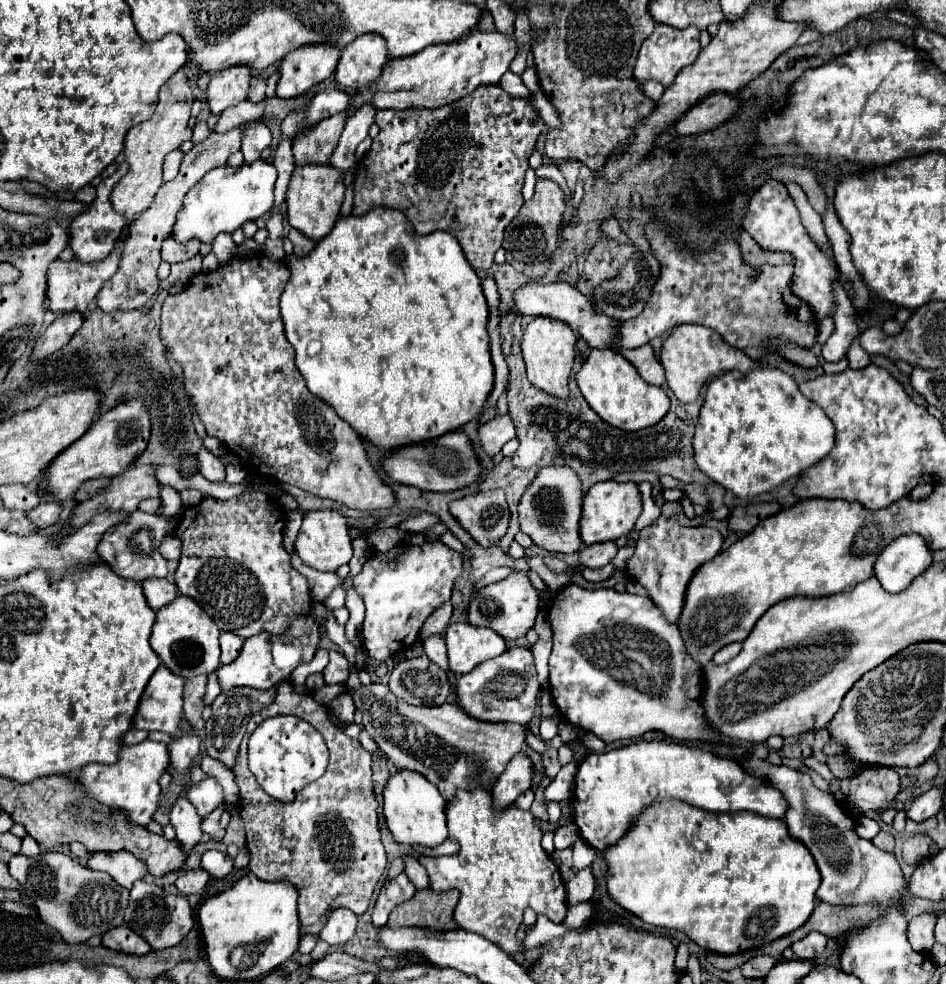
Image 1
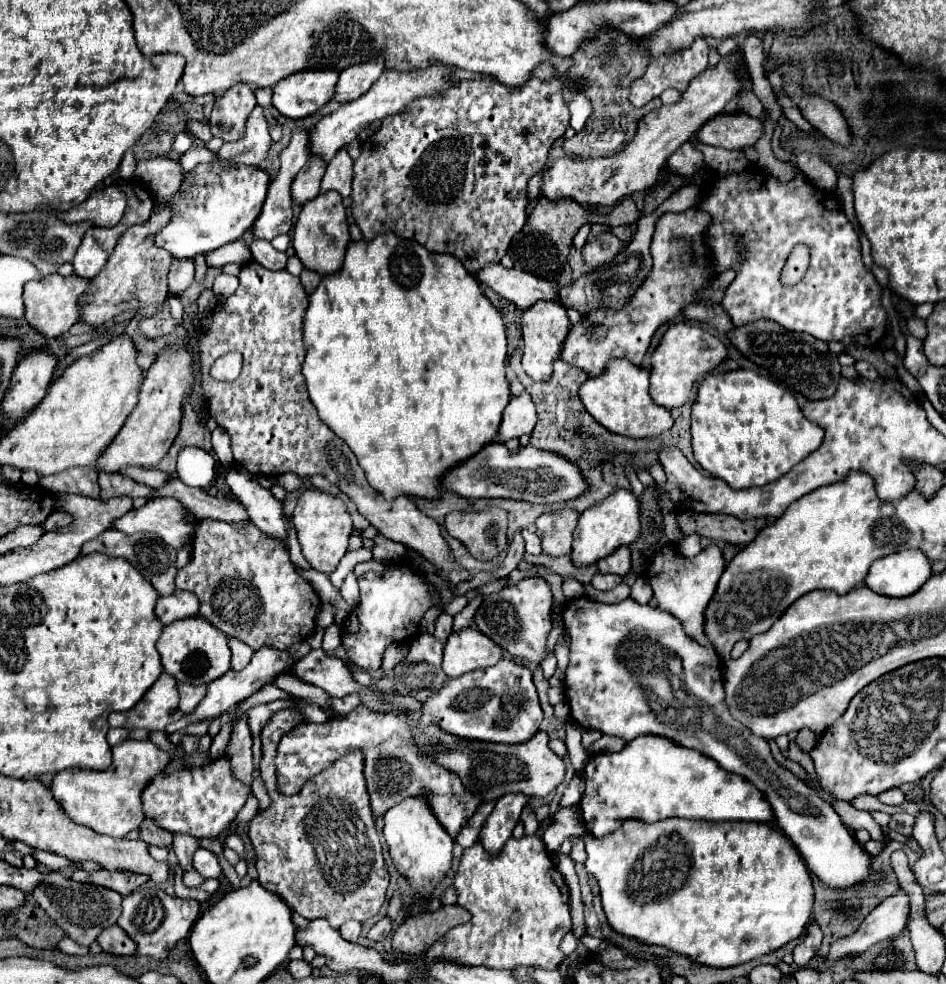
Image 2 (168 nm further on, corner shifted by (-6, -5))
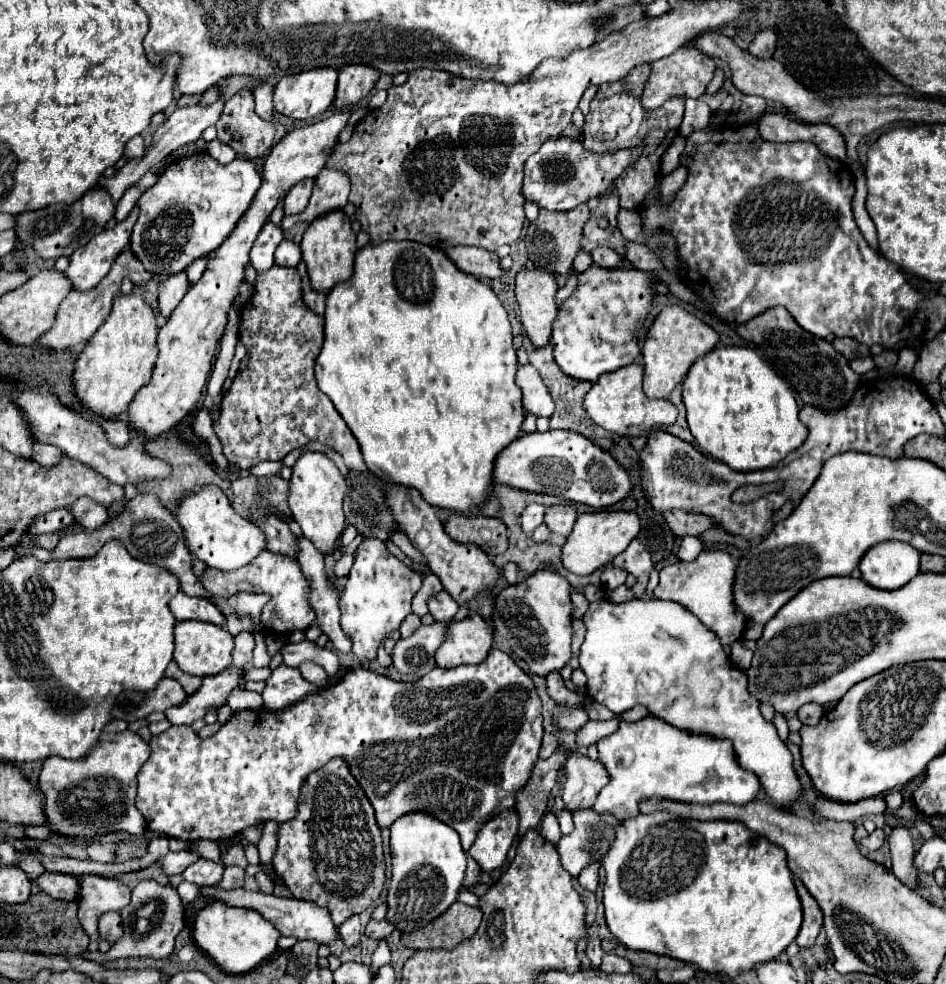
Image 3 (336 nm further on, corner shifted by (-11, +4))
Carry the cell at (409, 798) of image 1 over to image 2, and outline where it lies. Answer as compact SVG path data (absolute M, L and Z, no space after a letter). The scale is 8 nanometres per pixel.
M414 795L398 803L396 807L388 809L384 815L384 837L390 847L392 861L400 873L404 873L410 881L414 891L420 895L414 899L408 907L410 915L426 911L426 895L434 889L434 885L446 875L452 863L452 837L444 831L436 815L432 813L432 807L424 795Z

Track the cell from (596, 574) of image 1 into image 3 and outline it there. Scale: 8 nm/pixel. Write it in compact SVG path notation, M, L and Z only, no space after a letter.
M607 566L605 572L601 574L601 584L603 584L603 588L607 588L607 590L615 590L617 586L625 584L625 578L627 578L627 572L625 572L625 570L615 568L615 566Z

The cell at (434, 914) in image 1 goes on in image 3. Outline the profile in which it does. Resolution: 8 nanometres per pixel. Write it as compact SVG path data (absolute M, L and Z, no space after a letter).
M455 902L437 922L425 926L417 934L405 934L401 942L411 950L453 950L455 946L473 938L481 924L481 910Z

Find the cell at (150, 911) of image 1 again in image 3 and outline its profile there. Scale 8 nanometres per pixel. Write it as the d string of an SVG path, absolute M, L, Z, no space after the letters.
M153 880L139 882L133 888L131 902L121 910L123 918L123 936L111 944L111 950L105 954L107 960L117 958L167 958L173 952L175 936L183 928L183 906L175 888L161 886Z

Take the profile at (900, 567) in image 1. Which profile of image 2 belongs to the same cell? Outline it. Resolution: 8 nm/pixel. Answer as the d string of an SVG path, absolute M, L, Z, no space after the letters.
M908 549L872 563L866 585L888 597L908 597L922 587L930 575L930 559L918 549Z

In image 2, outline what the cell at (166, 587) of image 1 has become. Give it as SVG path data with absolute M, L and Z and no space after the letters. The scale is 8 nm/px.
M176 589L172 595L160 597L156 603L156 615L162 621L162 625L168 625L176 619L192 617L196 613L198 613L196 597L190 591L182 591L182 589Z

